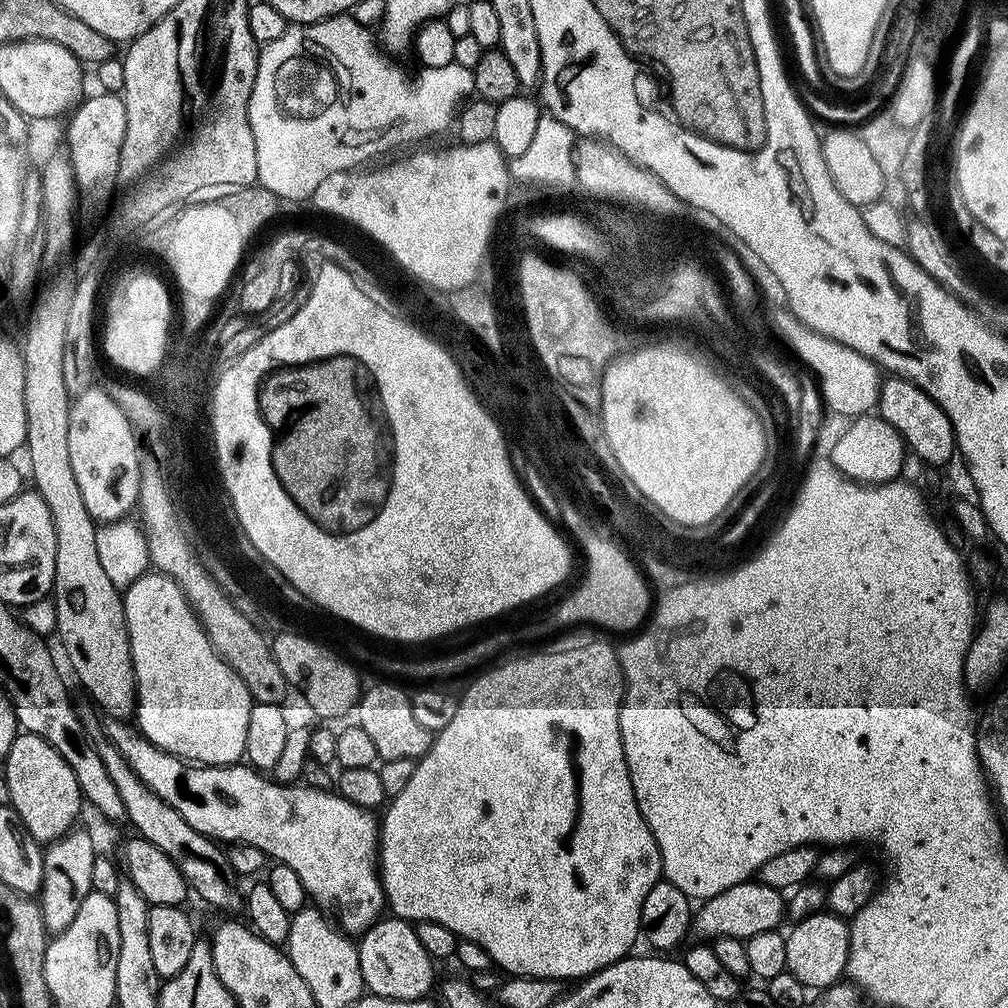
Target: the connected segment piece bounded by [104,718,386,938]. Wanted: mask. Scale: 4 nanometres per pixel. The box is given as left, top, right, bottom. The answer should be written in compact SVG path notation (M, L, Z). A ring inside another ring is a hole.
M109 718L105 719L104 722L104 732L108 735L105 736L107 743L114 745L122 754L122 758L126 758L128 765L136 771L138 778L142 778L142 782L146 786L150 786L150 790L154 790L154 794L158 794L158 798L162 798L167 804L174 806L174 810L178 810L178 814L182 814L182 818L186 818L186 822L190 826L194 826L194 830L198 830L204 836L208 836L217 842L223 842L228 846L233 844L258 846L258 850L265 852L273 861L288 864L290 870L294 870L294 874L298 874L298 878L302 878L302 886L308 891L308 900L315 907L319 908L321 912L325 914L331 913L335 923L345 936L359 938L377 920L381 919L383 912L380 911L385 911L386 901L384 898L384 884L380 880L380 869L378 867L378 861L380 859L380 824L378 823L377 817L376 820L372 817L375 815L369 809L363 808L362 806L354 806L354 802L346 802L346 798L342 798L332 790L319 792L316 788L281 784L272 778L267 780L267 775L261 774L256 768L244 762L238 764L194 764L186 760L181 760L179 756L171 756L169 752L164 752L161 748L154 747L145 736L134 734L134 728L131 723Z

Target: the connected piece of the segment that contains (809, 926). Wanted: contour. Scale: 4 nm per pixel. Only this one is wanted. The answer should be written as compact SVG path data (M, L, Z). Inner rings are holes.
M827 910L821 912L813 911L801 921L793 923L788 929L782 940L782 964L790 974L794 974L794 978L798 978L798 982L802 982L805 989L823 990L832 987L845 975L848 966L848 955L850 954L850 934L848 933L850 924L843 916L834 916Z

